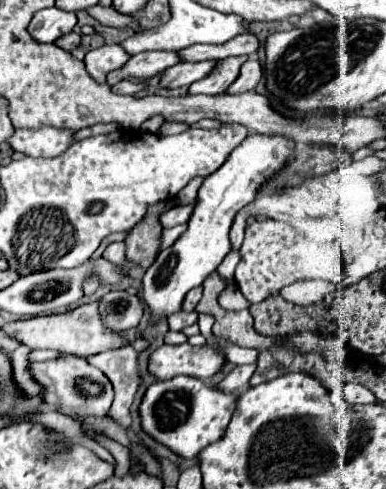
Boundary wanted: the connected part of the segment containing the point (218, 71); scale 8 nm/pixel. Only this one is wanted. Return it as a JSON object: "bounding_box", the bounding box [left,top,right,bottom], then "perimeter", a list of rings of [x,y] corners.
{"bounding_box":[188,57,248,95],"perimeter":[[[228,57],[224,61],[218,61],[216,69],[190,85],[188,93],[190,95],[220,95],[220,93],[226,93],[228,85],[232,85],[240,73],[240,67],[242,63],[246,61],[248,57]]]}

